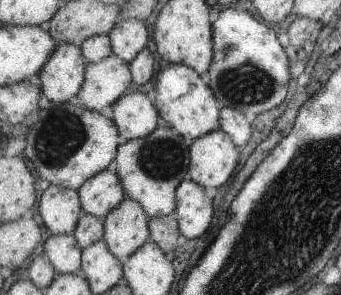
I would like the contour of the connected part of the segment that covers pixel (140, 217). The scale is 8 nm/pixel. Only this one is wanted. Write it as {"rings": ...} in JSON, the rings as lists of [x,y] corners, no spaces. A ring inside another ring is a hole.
{"rings":[[[126,198],[104,219],[104,241],[122,262],[151,241],[150,218],[140,203]]]}

